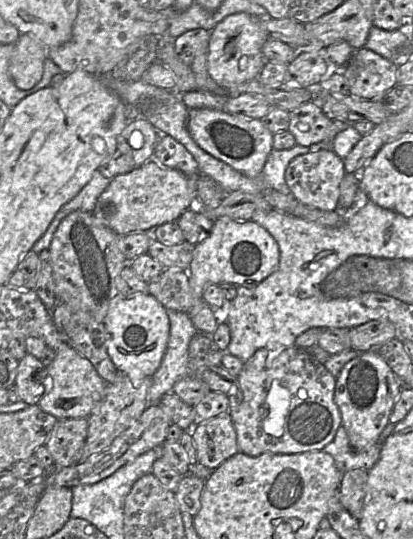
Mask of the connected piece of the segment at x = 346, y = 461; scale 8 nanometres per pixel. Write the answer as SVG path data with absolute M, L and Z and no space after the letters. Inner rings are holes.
M341 425L333 441L323 450L333 457L336 467L341 473L357 468L370 470L380 456L380 437L368 450L355 451L350 445L346 429Z

